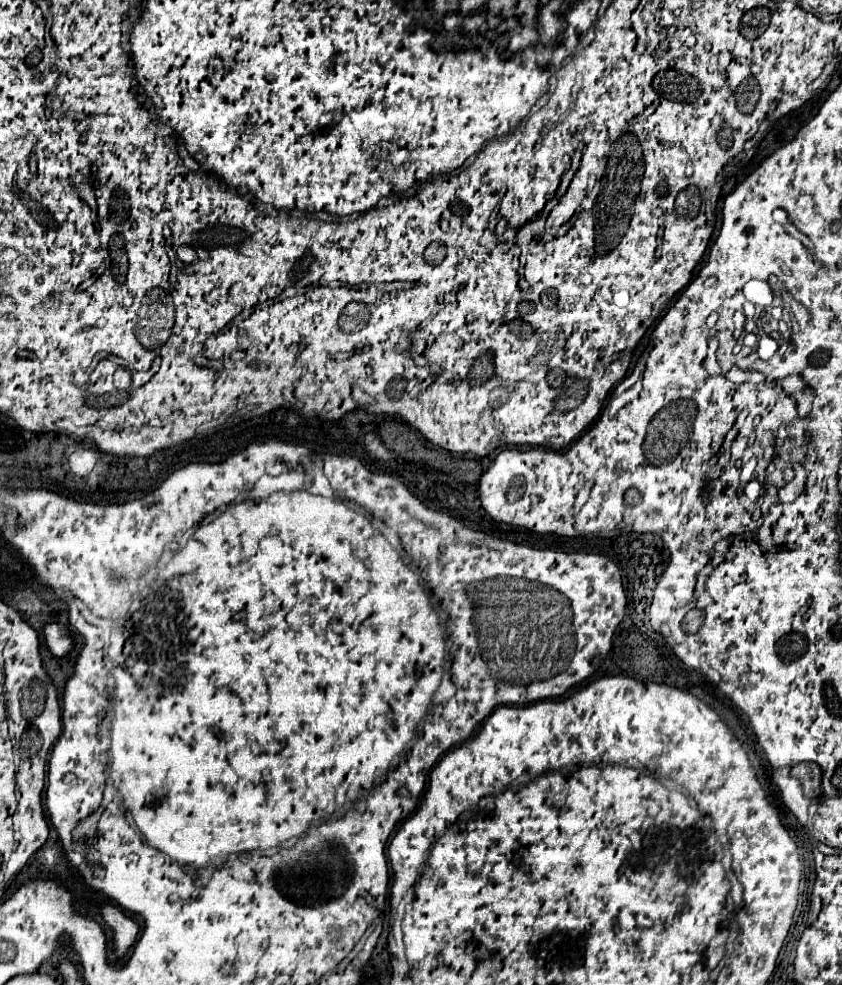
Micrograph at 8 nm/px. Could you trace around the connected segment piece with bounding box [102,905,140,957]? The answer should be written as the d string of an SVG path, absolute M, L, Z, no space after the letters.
M112 905L102 907L102 917L108 927L114 929L114 945L116 945L116 955L124 955L129 951L138 937L140 928L135 921L124 915L120 909Z

